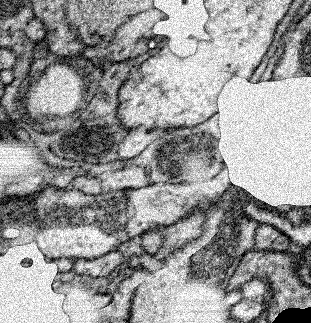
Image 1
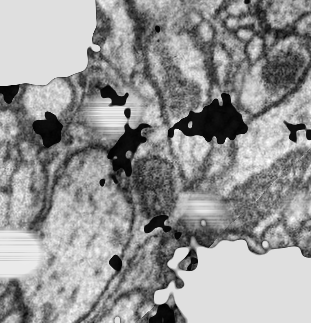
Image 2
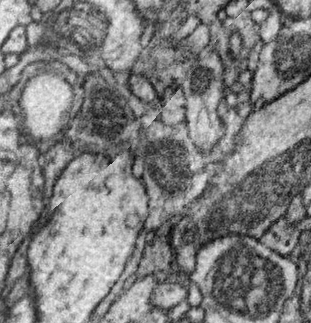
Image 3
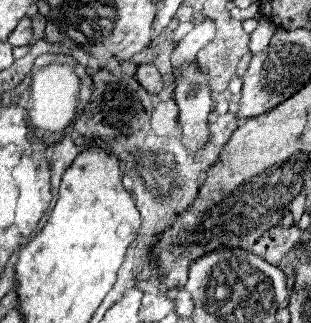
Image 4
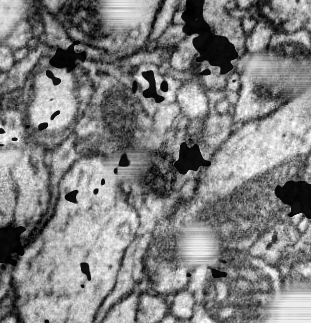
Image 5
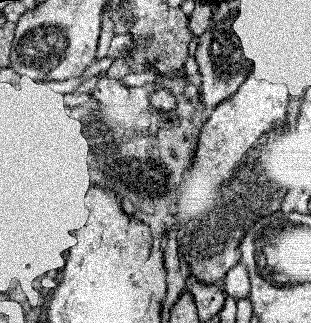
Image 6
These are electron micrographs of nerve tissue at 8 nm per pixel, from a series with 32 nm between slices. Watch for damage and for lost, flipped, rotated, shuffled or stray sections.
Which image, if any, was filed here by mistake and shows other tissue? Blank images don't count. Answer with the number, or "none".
none

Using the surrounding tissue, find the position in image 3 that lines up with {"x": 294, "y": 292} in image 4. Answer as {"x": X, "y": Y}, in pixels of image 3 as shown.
{"x": 302, "y": 282}

